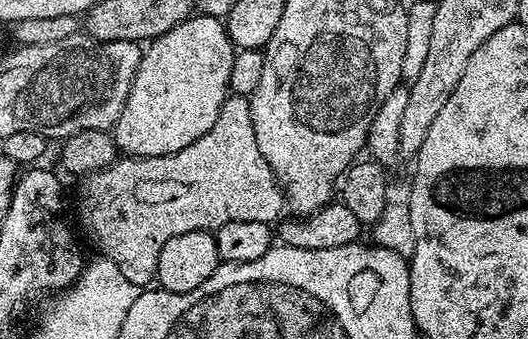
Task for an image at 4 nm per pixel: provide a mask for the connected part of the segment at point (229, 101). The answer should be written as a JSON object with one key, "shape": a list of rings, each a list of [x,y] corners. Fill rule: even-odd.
{"shape":[[[230,95],[225,98],[219,111],[219,119],[207,135],[199,135],[191,147],[158,157],[126,157],[100,169],[98,173],[84,178],[77,193],[77,217],[81,220],[80,232],[89,236],[89,241],[106,261],[115,263],[123,271],[123,279],[135,286],[149,287],[154,284],[159,267],[159,251],[167,239],[175,235],[187,235],[187,231],[216,231],[223,223],[231,223],[242,217],[253,223],[273,223],[286,208],[287,202],[277,184],[259,143],[255,143],[255,127],[251,123],[248,97]]]}

